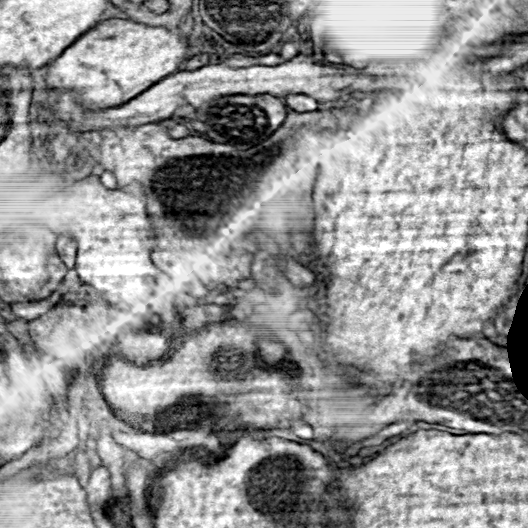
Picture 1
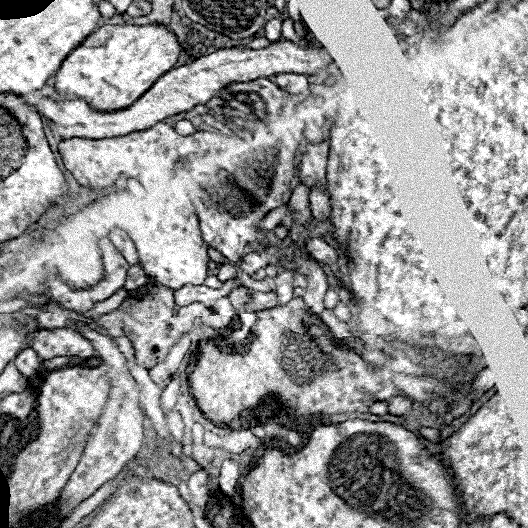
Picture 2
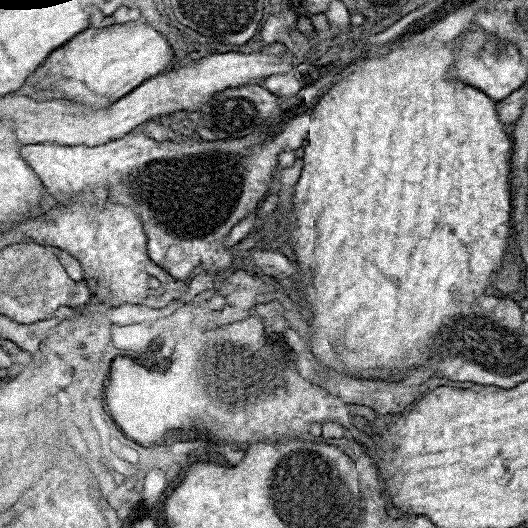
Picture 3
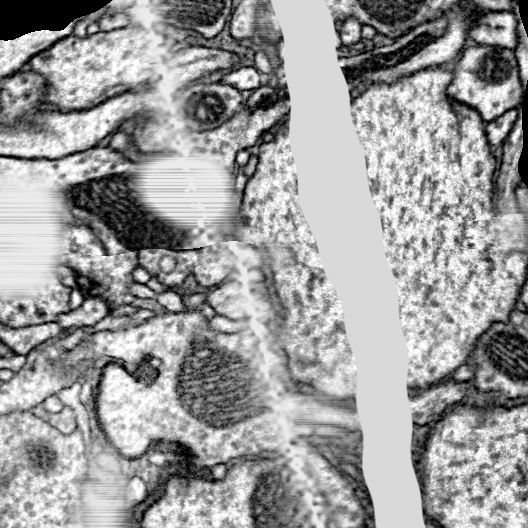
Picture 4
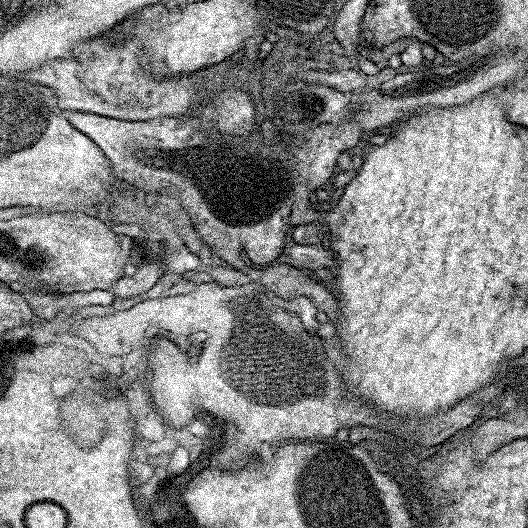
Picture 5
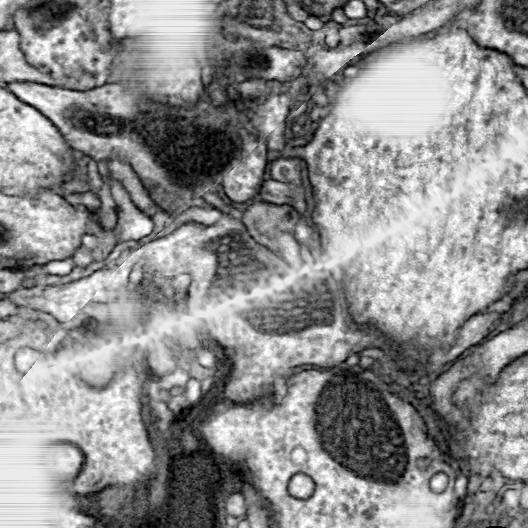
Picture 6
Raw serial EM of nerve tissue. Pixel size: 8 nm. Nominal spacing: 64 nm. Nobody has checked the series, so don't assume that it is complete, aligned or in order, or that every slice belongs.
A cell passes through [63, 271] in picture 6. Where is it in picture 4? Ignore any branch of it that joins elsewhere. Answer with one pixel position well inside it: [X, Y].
[23, 339]

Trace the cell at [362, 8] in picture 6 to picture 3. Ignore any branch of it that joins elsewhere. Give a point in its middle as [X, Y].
[339, 16]

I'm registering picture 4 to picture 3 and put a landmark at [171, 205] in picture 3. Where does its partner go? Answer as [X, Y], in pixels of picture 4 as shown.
[134, 219]

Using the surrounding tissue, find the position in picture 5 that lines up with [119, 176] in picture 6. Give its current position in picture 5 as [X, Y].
[167, 209]

